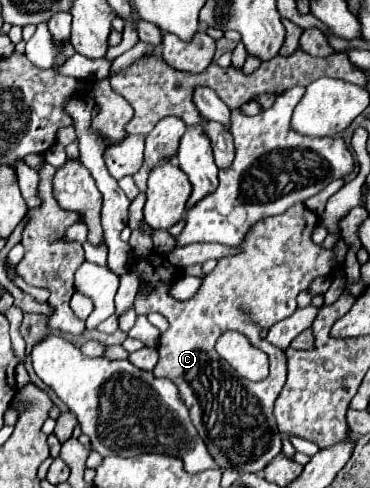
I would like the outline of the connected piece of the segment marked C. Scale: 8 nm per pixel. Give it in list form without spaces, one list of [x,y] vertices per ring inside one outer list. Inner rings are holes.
[[[295,204],[285,214],[259,220],[257,224],[251,226],[251,232],[247,232],[247,236],[243,238],[243,244],[239,244],[241,252],[227,256],[227,258],[219,258],[215,270],[203,278],[199,292],[191,300],[185,300],[185,302],[169,294],[175,282],[173,274],[177,272],[177,268],[171,262],[167,262],[157,252],[151,252],[151,256],[139,256],[139,254],[135,256],[135,264],[131,266],[131,270],[139,274],[139,292],[135,298],[135,312],[137,314],[159,312],[169,320],[167,332],[161,334],[159,362],[153,374],[169,378],[177,386],[179,396],[185,400],[191,412],[191,422],[195,424],[199,436],[207,444],[207,450],[211,452],[219,468],[233,468],[237,472],[261,472],[281,452],[281,434],[273,418],[273,402],[285,384],[287,360],[285,360],[283,350],[267,345],[263,339],[258,339],[259,328],[269,328],[273,322],[279,322],[291,316],[297,310],[297,302],[295,302],[297,294],[305,290],[307,284],[311,284],[311,280],[319,276],[331,276],[333,270],[343,266],[345,256],[347,256],[347,242],[339,238],[333,248],[323,248],[315,244],[311,240],[311,232],[317,224],[319,224],[319,216],[313,210],[309,210],[305,204]],[[239,308],[249,308],[253,314],[253,322],[245,320]],[[225,330],[243,332],[251,344],[269,356],[271,372],[265,380],[249,382],[245,378],[237,378],[235,382],[235,376],[225,376],[225,366],[221,364],[215,352],[215,342]]]

